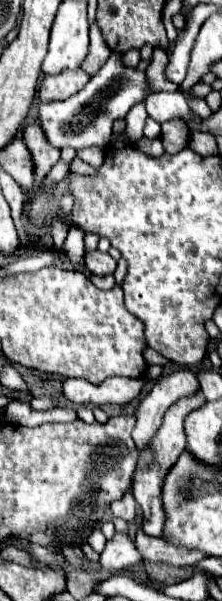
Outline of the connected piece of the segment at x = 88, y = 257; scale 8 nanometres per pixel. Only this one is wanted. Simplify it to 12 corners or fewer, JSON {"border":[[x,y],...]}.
{"border":[[84,252],[84,266],[92,274],[112,274],[116,262],[110,254]]}

